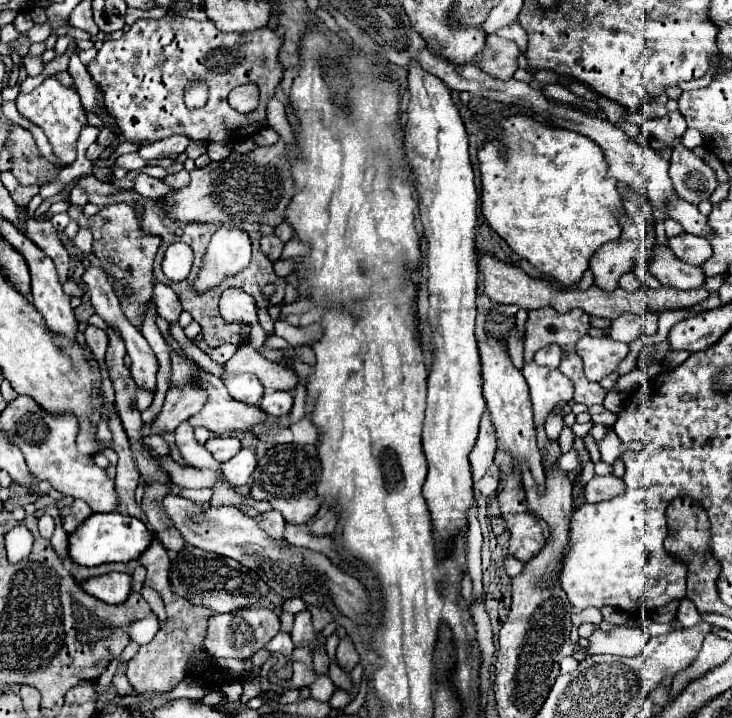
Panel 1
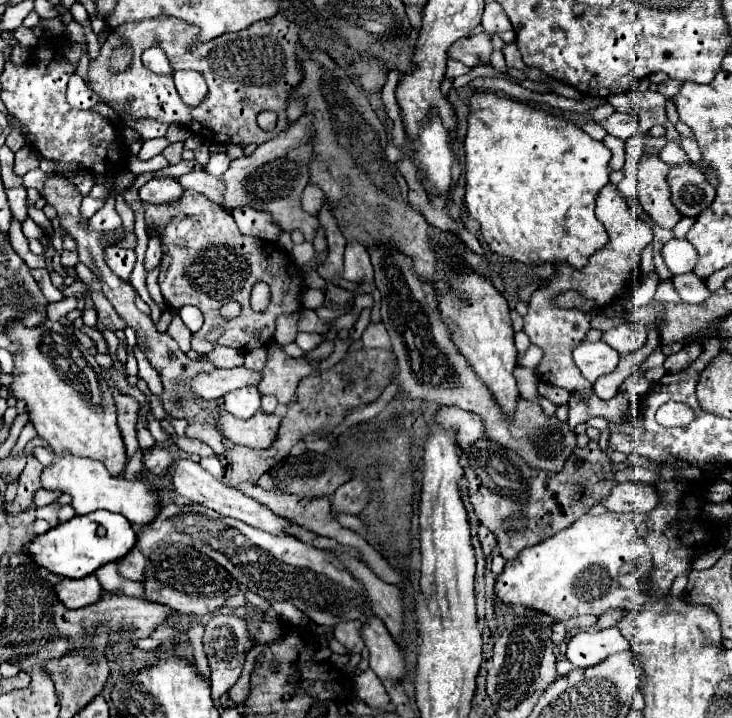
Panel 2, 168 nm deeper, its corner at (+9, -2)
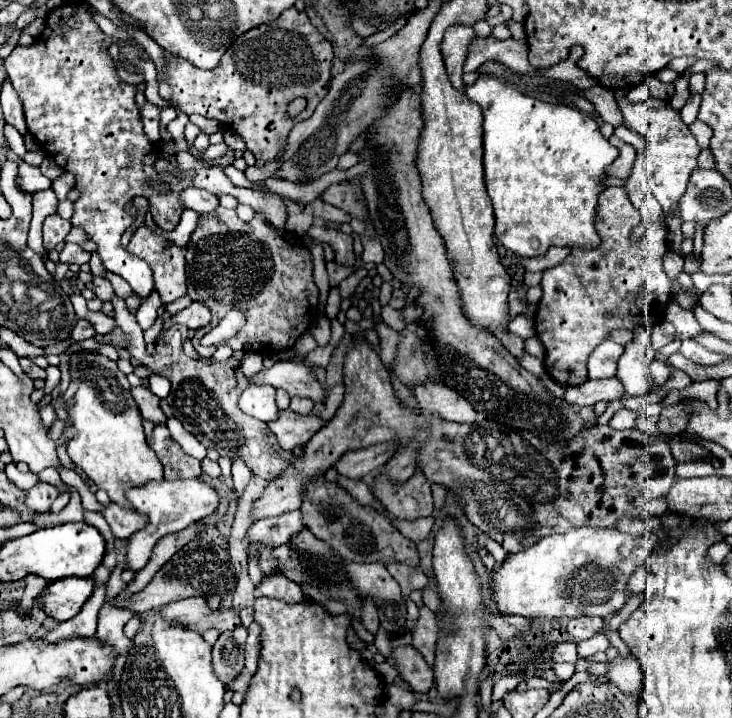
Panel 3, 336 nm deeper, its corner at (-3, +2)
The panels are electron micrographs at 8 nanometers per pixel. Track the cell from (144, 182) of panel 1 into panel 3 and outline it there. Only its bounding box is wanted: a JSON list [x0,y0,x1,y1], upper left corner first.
[178,186,219,214]

